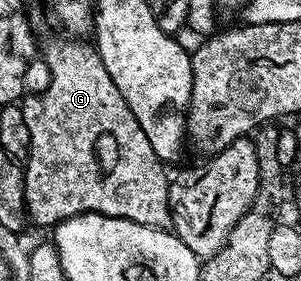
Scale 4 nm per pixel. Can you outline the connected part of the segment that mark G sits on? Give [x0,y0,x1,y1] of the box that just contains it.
[21,39,173,229]

